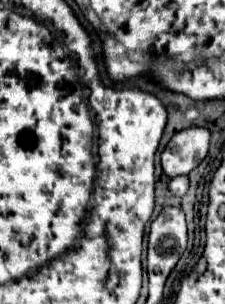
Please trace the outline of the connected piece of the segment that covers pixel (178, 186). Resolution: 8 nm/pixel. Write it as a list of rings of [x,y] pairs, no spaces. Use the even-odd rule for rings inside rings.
[[[176,176],[176,178],[172,178],[170,180],[170,184],[168,184],[168,190],[170,190],[170,194],[172,196],[176,196],[176,198],[182,198],[184,194],[186,194],[186,190],[188,190],[188,178],[184,176]]]

